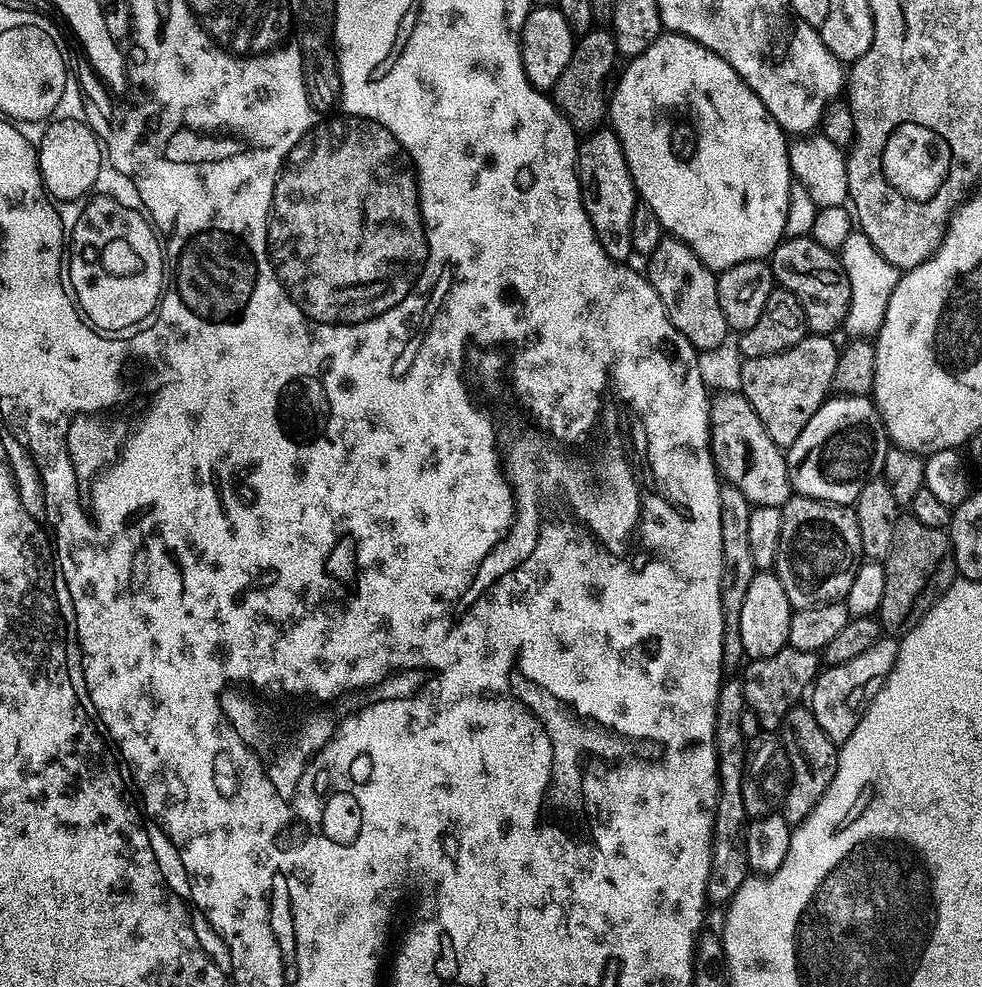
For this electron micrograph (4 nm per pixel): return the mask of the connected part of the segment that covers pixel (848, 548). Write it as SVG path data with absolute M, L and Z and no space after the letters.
M794 494L780 509L780 517L782 530L774 571L782 582L786 598L791 602L793 609L813 608L815 604L843 601L853 585L856 571L859 570L864 556L855 511L842 504L828 504L825 500Z

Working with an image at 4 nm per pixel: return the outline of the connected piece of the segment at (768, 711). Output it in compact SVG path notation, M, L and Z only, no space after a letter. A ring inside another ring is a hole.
M785 646L782 650L778 650L778 654L774 654L770 658L748 660L743 668L742 683L745 705L753 708L758 714L761 729L765 733L772 734L779 729L784 715L790 709L797 707L803 701L800 700L803 696L805 699L806 693L811 689L821 671L822 660L815 652Z

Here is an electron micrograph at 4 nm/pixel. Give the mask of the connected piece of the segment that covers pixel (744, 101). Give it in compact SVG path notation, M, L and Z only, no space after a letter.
M662 34L641 56L631 57L625 64L628 65L625 66L616 89L613 92L611 89L610 92L610 127L620 139L620 145L624 147L624 156L628 159L628 169L639 199L648 204L650 210L654 210L654 214L658 214L658 222L663 226L665 233L690 246L694 255L708 268L723 270L738 262L771 257L774 249L785 239L788 188L794 180L789 169L790 144L788 140L784 141L784 129L768 113L766 106L762 106L762 102L753 94L750 86L746 86L744 79L721 56L688 36Z

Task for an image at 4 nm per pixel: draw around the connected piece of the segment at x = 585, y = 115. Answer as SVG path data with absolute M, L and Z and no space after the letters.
M593 30L585 32L575 41L572 57L562 70L558 82L550 90L551 99L560 113L563 114L572 127L580 134L591 134L601 127L606 120L606 88L604 79L612 72L612 67L618 61L616 38L608 30Z

